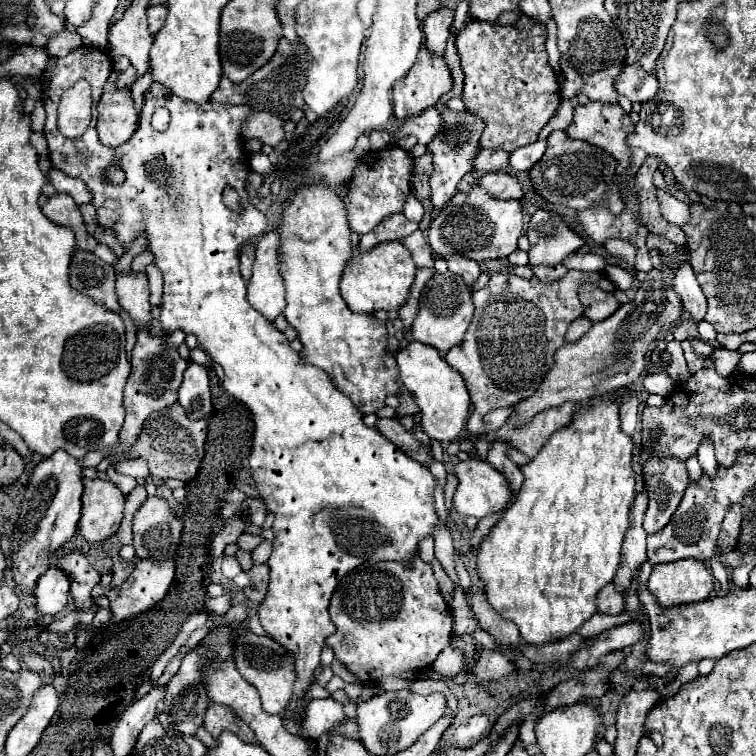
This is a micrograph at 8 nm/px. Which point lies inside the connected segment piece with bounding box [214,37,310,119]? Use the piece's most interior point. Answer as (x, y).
(277, 87)

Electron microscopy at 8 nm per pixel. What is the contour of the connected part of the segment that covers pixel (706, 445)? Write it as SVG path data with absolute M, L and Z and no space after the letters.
M704 439L700 443L700 447L698 447L698 461L700 461L700 465L702 465L706 475L714 475L716 473L718 463L716 463L716 455L714 455L714 443L710 439Z

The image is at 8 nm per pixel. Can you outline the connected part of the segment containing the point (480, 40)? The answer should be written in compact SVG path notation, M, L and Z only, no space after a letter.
M524 15L516 25L496 25L496 23L480 23L470 21L456 35L456 49L460 55L462 71L464 71L464 95L462 101L466 109L484 121L484 131L480 137L480 147L486 149L502 149L512 153L514 149L534 143L540 129L550 121L560 105L560 85L556 81L556 73L548 65L548 55L544 49L546 29L542 25L532 25Z

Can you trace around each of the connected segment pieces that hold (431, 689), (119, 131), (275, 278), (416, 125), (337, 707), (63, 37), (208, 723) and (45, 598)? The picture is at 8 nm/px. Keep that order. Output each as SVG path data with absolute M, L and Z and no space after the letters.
M416 679L410 683L410 691L418 693L418 695L432 695L432 693L440 693L444 697L450 695L448 685L440 679Z
M112 71L98 103L98 137L102 145L118 147L136 131L138 113L130 89L118 89L118 71Z
M270 231L256 243L256 261L248 283L248 301L270 321L286 307L284 281L280 275L280 233Z
M438 109L424 111L424 115L412 119L412 123L402 123L400 129L394 133L394 139L404 135L414 135L418 143L428 145L438 133L442 131L442 115Z
M312 699L308 701L302 721L298 725L298 737L320 739L330 727L340 725L344 719L342 705L332 699Z
M60 31L60 33L52 33L48 37L48 43L46 43L46 53L48 57L65 57L81 47L80 35L78 33L68 33L68 31Z
M210 703L208 711L204 715L204 729L216 739L222 731L232 731L236 737L240 737L246 743L258 743L256 735L250 731L250 727L226 705Z
M50 567L36 583L34 587L34 607L40 617L44 615L58 615L66 601L70 591L70 579L64 571Z

